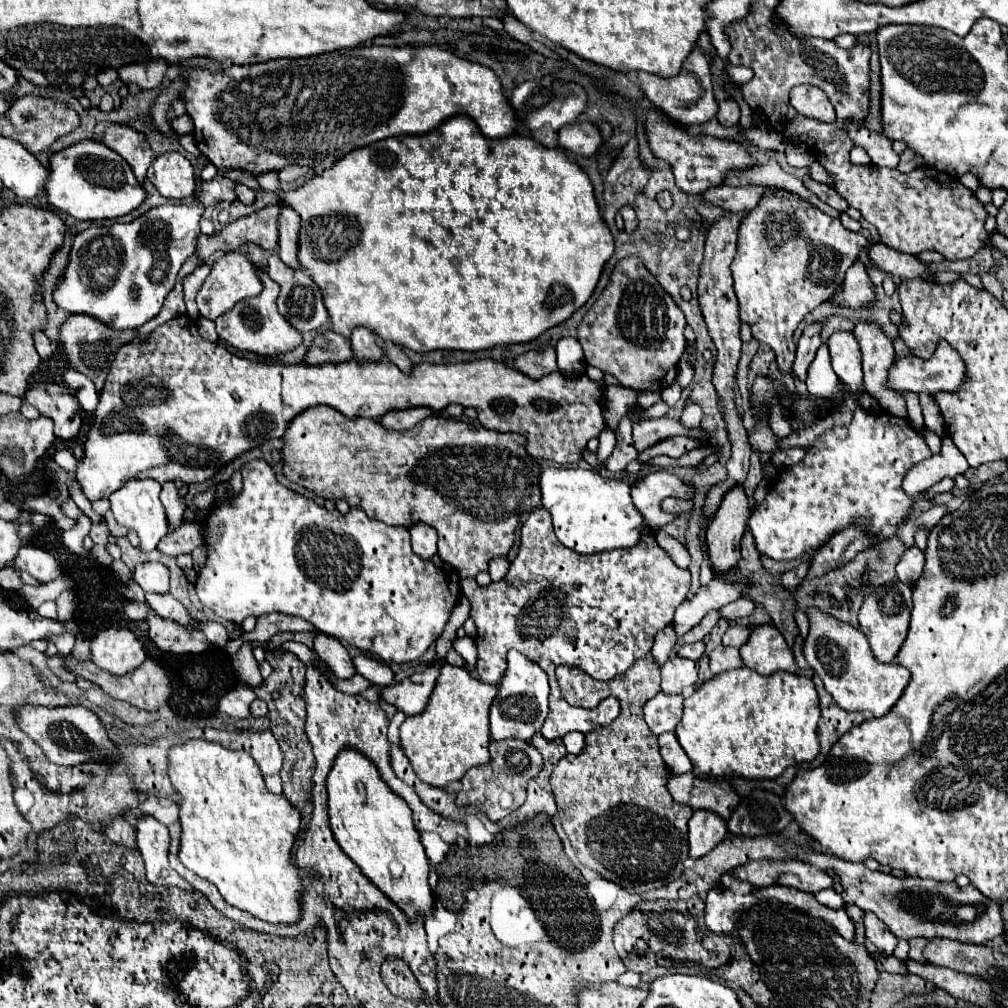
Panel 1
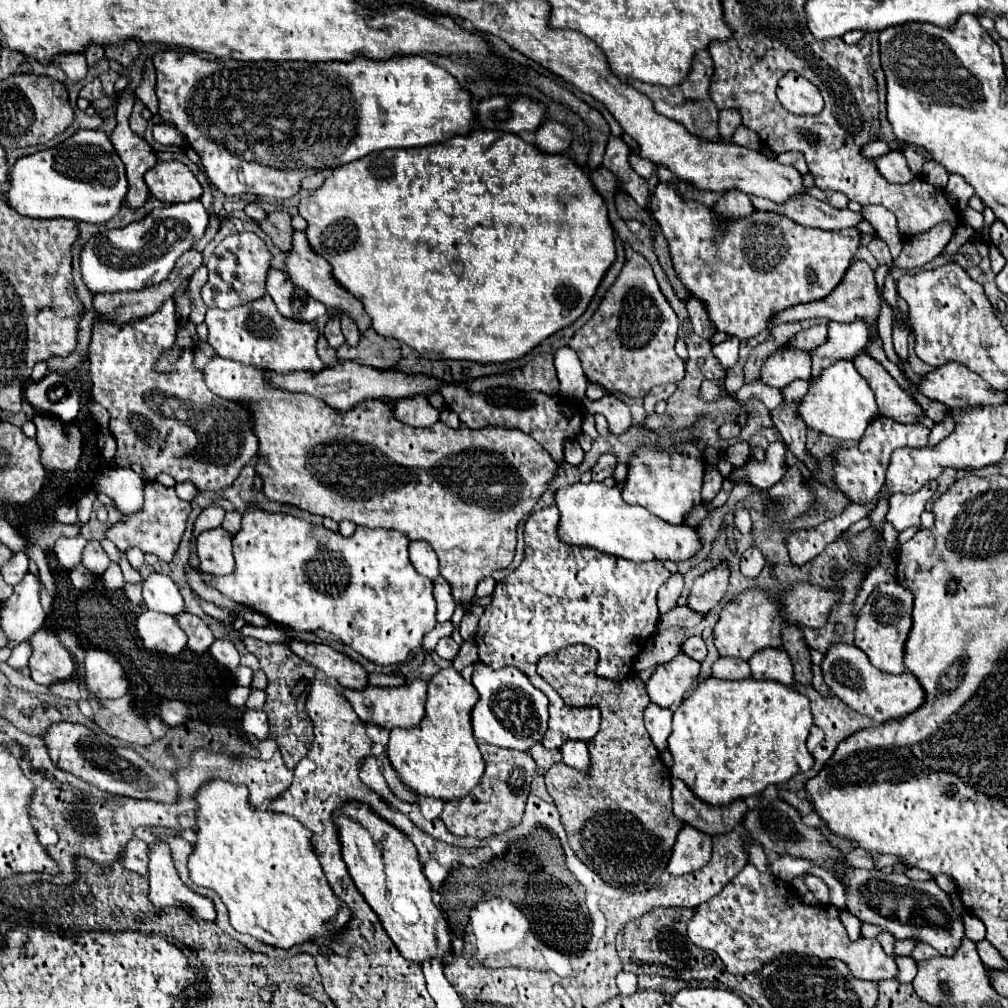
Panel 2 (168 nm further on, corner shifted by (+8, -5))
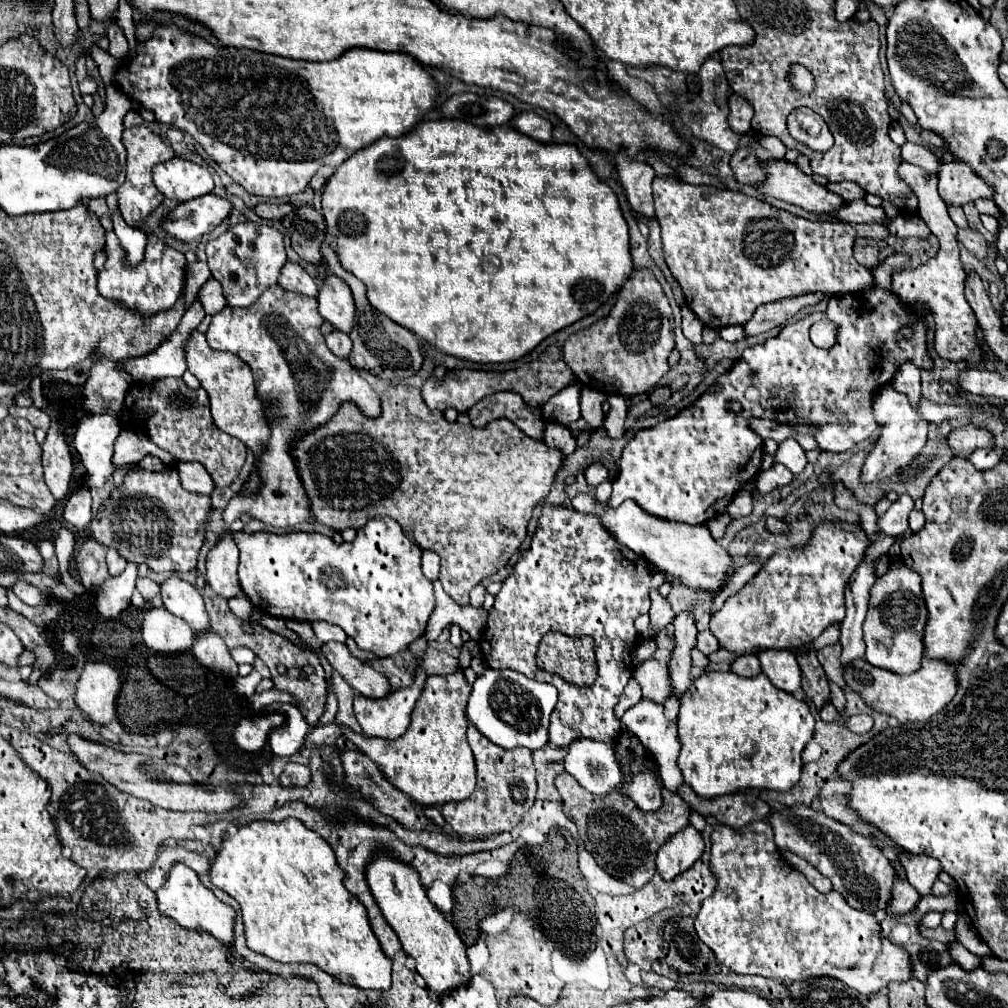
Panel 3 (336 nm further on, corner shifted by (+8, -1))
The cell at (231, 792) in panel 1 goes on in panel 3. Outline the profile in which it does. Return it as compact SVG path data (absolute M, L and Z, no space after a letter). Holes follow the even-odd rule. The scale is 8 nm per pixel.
M290 817L282 823L254 821L236 829L212 861L210 881L234 897L242 909L246 943L252 951L262 953L278 963L312 963L346 985L358 989L390 989L392 959L384 955L376 939L366 907L344 887L344 871L336 863L334 851L314 831Z

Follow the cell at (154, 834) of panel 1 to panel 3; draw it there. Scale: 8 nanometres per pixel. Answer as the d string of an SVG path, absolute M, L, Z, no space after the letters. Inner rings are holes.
M176 863L168 875L168 881L166 885L156 893L158 897L158 909L162 915L174 919L180 927L184 927L186 931L206 931L210 933L212 937L216 937L220 943L224 943L226 947L230 947L234 943L234 923L236 923L236 911L222 903L220 899L216 899L216 895L204 887L198 879L198 875L182 865L182 863Z

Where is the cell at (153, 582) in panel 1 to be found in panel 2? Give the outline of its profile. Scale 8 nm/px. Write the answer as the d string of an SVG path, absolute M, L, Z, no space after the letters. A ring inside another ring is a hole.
M150 573L142 583L142 599L148 609L176 615L184 611L182 595L176 587L176 583L160 573Z

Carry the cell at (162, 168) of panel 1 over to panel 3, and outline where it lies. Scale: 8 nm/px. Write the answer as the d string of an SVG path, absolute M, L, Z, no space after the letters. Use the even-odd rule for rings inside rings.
M174 157L154 167L154 185L168 199L190 201L212 193L214 179L208 169L182 157Z

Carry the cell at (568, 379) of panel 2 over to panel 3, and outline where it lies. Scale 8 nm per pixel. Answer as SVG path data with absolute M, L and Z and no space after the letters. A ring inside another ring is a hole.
M580 383L562 389L558 395L554 395L546 405L542 405L542 417L550 423L570 425L580 419Z

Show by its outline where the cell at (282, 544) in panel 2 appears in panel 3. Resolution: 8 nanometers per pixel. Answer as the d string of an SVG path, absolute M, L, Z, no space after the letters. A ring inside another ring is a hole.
M374 517L370 523L366 523L366 527L358 529L358 535L352 543L342 545L336 545L330 537L320 533L246 535L244 531L238 531L234 533L234 539L240 549L240 585L254 609L282 619L310 623L328 621L340 625L362 651L370 651L378 657L398 655L406 651L414 639L424 635L428 617L434 609L434 589L420 569L422 549L402 533L394 519Z

